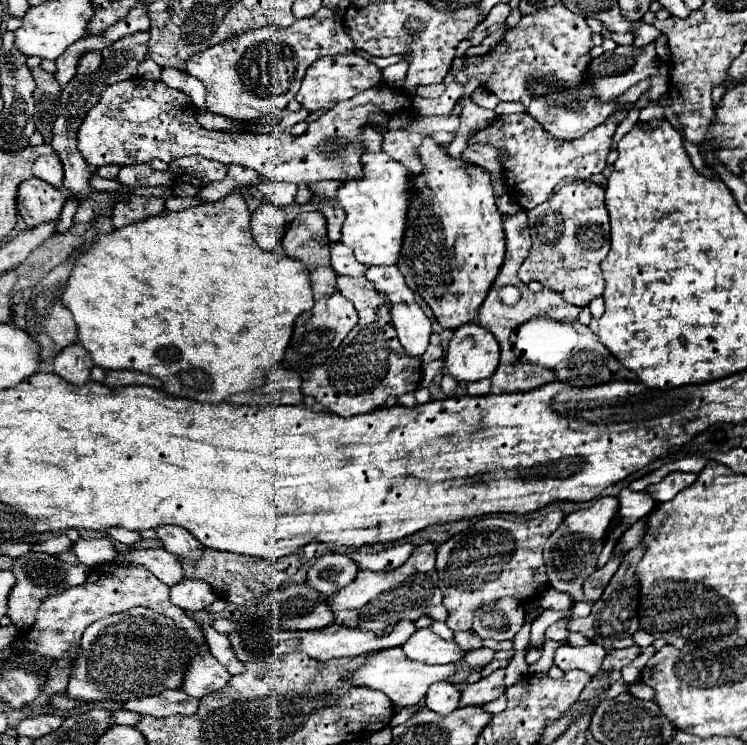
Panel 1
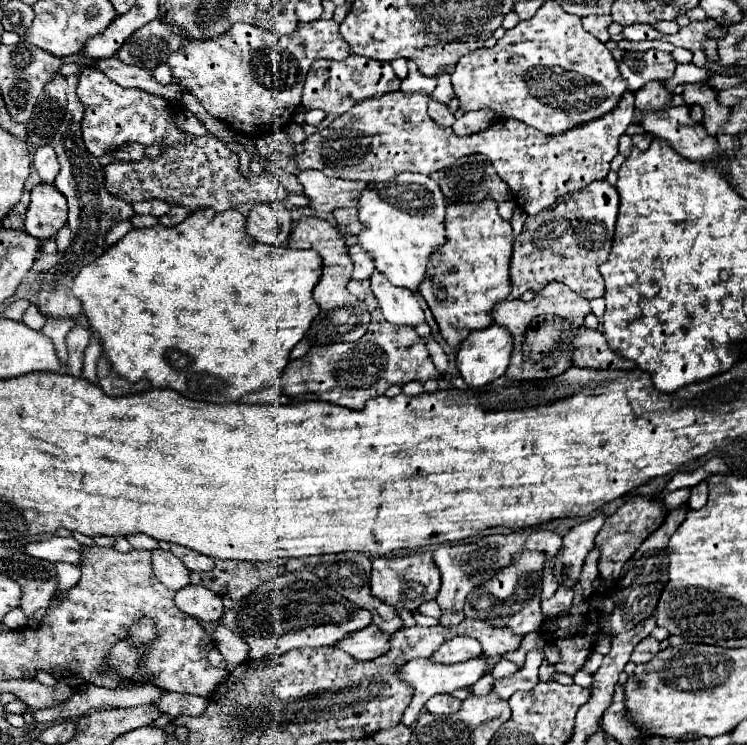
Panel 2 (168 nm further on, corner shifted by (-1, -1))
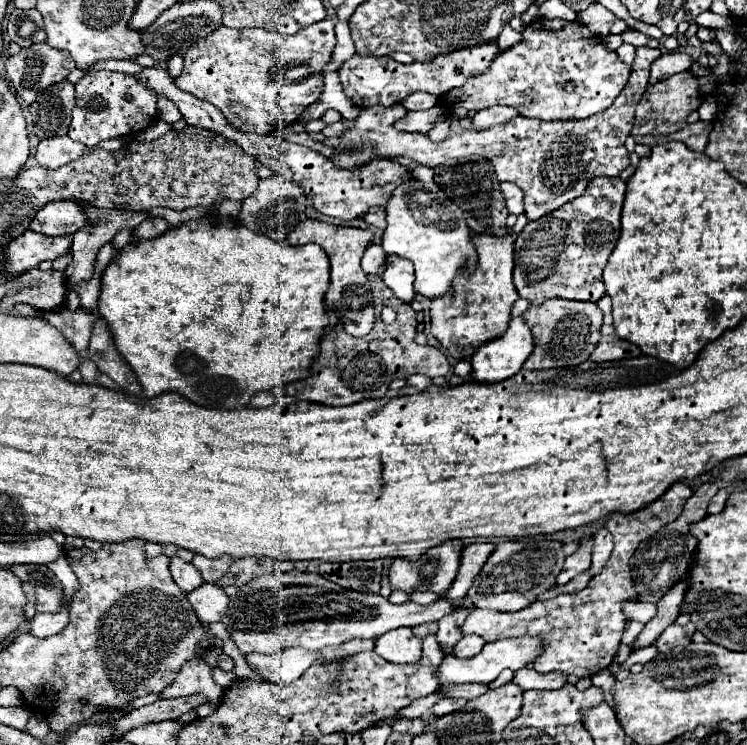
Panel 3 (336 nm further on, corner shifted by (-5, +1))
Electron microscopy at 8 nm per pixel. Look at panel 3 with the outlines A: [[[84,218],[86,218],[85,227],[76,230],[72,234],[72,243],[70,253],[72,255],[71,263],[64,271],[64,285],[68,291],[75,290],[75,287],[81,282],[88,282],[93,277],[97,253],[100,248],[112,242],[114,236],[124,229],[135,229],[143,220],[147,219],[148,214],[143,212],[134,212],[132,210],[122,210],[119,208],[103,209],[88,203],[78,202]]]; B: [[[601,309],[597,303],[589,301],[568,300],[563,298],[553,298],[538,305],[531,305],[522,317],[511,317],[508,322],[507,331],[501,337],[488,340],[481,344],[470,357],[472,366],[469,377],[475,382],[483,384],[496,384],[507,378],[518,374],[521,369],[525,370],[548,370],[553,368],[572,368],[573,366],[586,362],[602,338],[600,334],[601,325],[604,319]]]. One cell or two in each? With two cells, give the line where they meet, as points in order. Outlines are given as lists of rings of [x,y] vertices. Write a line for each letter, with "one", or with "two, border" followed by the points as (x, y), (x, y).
A: one
B: two, border (522, 317), (533, 338), (533, 349), (522, 364), (522, 368)

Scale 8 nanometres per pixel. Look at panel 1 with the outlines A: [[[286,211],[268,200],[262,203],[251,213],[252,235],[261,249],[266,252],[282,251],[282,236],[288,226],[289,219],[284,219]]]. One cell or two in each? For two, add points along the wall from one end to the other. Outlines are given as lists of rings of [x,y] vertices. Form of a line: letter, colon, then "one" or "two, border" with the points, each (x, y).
A: one

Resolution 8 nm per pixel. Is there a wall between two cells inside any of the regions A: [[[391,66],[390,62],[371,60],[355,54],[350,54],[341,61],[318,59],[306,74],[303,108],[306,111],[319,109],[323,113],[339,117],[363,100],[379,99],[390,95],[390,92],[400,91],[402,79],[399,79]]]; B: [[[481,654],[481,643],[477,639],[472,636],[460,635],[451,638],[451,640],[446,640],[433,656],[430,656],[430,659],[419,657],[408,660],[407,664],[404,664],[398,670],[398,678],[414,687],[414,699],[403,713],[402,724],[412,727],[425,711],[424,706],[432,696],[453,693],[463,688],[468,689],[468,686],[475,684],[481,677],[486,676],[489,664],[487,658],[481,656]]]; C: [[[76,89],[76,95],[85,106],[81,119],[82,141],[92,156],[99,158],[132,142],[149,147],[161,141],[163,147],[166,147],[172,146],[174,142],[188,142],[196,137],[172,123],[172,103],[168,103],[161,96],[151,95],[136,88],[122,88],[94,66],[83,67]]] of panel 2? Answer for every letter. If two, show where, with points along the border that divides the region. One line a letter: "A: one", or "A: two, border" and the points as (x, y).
A: one
B: two, border (480, 656), (477, 655), (455, 663), (443, 663), (429, 659)
C: one

